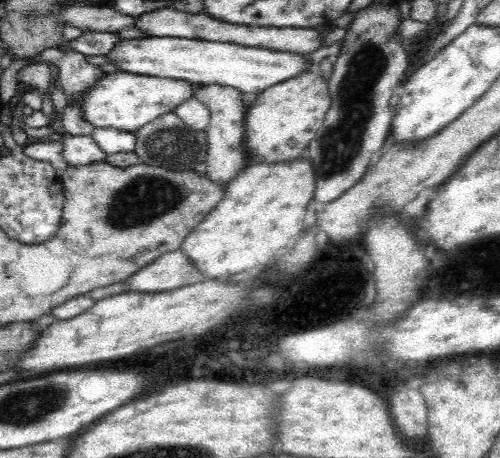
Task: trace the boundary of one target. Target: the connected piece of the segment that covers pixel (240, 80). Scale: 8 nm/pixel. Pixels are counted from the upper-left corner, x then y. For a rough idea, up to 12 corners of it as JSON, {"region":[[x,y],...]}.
{"region":[[172,37],[122,40],[118,72],[250,95],[308,57]]}

